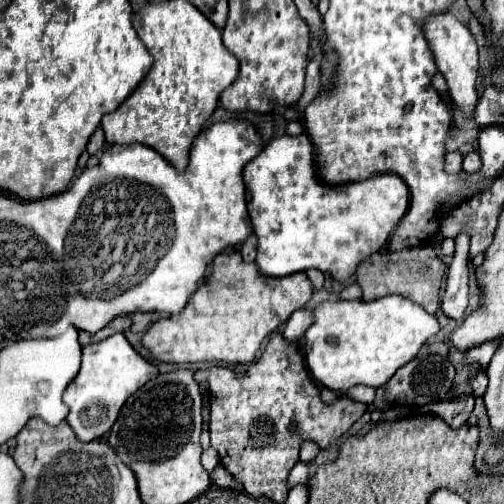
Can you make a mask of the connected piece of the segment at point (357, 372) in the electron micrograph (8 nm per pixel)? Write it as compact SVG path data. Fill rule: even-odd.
M387 296L375 302L347 302L347 300L337 300L337 302L321 302L313 308L313 324L305 330L303 334L303 352L305 352L305 362L313 374L313 378L335 392L347 392L353 386L371 386L379 388L387 384L387 380L407 362L411 362L425 340L433 334L439 332L439 322L433 314L425 312L419 304L413 304L407 298L401 296Z

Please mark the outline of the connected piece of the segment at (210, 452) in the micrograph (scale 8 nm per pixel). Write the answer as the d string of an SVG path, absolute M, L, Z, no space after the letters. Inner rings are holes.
M207 448L207 450L203 450L203 456L201 456L201 462L203 462L203 468L207 470L207 472L211 472L217 464L219 464L219 454L217 454L217 450L215 448Z

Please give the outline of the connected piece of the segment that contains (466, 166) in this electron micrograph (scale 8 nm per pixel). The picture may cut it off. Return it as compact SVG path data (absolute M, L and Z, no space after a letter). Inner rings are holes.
M469 152L469 154L465 154L465 160L463 160L463 170L465 170L465 172L469 172L469 174L479 172L481 166L483 166L483 162L481 162L479 152Z

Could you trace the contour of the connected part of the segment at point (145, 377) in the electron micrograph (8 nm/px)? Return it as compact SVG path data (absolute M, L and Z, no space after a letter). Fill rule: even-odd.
M113 334L101 342L83 346L81 370L63 394L63 400L69 406L67 422L73 428L75 436L81 442L91 442L105 436L117 420L117 414L125 400L155 376L157 368L143 360L123 334Z

